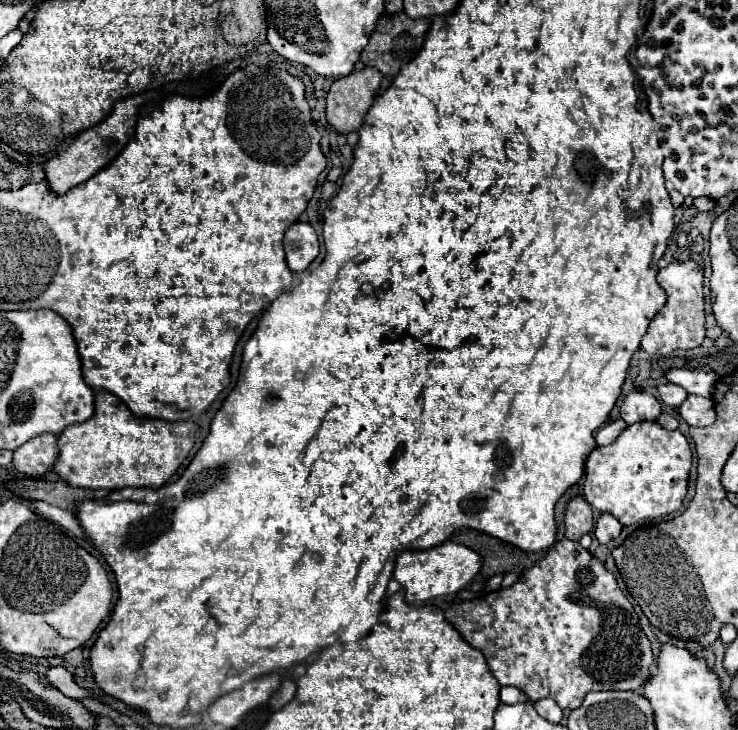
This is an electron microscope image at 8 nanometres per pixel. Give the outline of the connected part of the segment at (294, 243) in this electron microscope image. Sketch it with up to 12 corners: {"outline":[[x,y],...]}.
{"outline":[[311,224],[285,232],[287,266],[303,272],[319,254]]}

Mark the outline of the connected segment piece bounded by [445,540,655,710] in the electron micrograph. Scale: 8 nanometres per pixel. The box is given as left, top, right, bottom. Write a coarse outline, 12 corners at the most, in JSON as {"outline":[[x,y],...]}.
{"outline":[[559,540],[445,620],[501,686],[579,708],[653,652],[615,576]]}

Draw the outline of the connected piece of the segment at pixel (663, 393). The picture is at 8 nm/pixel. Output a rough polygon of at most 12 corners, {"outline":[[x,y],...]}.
{"outline":[[661,384],[659,398],[669,406],[679,406],[687,398],[685,388]]}

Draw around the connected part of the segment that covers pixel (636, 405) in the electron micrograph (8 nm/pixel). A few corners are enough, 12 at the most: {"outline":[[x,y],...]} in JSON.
{"outline":[[631,392],[621,404],[627,424],[657,420],[661,404],[647,392]]}

